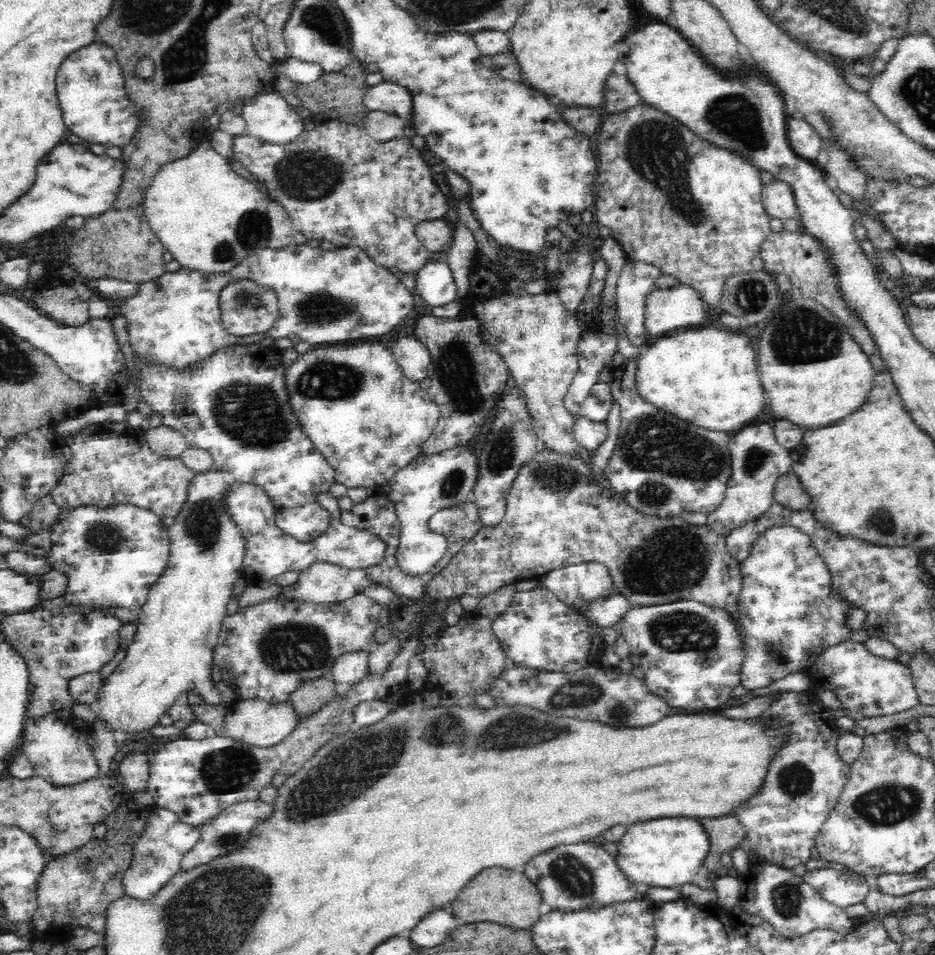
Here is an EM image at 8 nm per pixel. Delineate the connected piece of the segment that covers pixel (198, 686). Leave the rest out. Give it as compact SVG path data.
M216 469L208 470L202 473L196 473L194 476L193 484L189 491L189 498L186 504L182 506L182 510L175 517L173 525L169 526L170 535L170 557L169 564L164 574L160 576L158 582L150 589L147 601L141 606L140 614L137 618L137 629L134 635L132 644L129 644L124 650L122 650L123 657L118 663L116 668L103 680L100 690L97 692L97 701L94 703L93 708L97 714L97 720L103 722L103 725L108 729L116 733L126 732L126 734L138 734L138 732L146 732L154 726L160 724L160 718L169 712L170 707L179 701L184 699L194 692L198 696L202 697L202 700L206 704L223 704L222 696L220 691L216 689L216 684L212 680L212 672L214 672L214 652L219 641L219 635L221 634L221 624L226 612L226 606L234 599L234 584L236 580L242 576L242 562L244 556L246 556L245 542L242 538L241 532L238 527L234 524L233 520L226 514L222 504L223 493L226 492L228 486L230 486L231 478L222 471Z

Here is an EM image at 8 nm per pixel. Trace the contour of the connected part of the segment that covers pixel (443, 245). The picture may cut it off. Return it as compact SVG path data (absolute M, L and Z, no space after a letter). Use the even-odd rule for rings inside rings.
M446 219L426 220L416 227L416 236L422 241L422 246L434 256L442 256L449 243L452 242L454 227Z

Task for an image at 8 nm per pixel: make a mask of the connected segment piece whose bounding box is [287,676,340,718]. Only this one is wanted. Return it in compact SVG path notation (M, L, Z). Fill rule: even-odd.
M329 676L304 681L288 696L287 704L300 718L318 712L318 709L331 703L339 688Z

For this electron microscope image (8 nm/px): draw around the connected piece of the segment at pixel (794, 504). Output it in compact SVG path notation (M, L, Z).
M790 471L778 478L775 489L775 501L786 505L794 510L810 509L813 498L803 486L802 479L798 473Z

